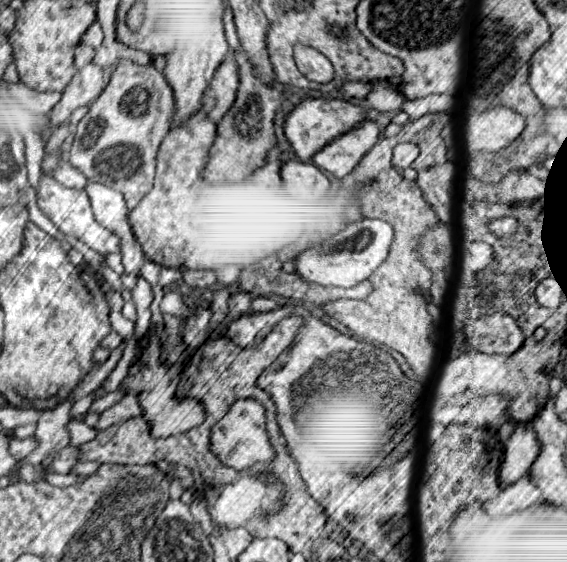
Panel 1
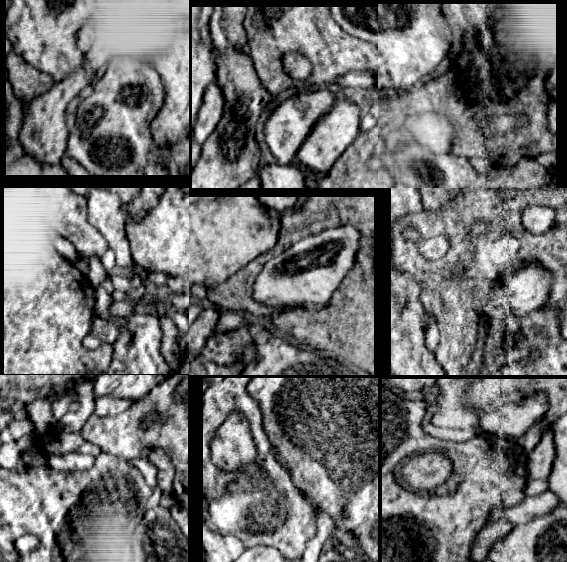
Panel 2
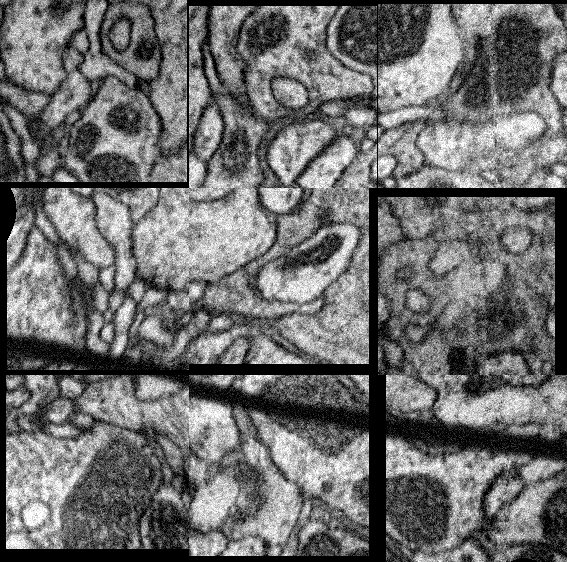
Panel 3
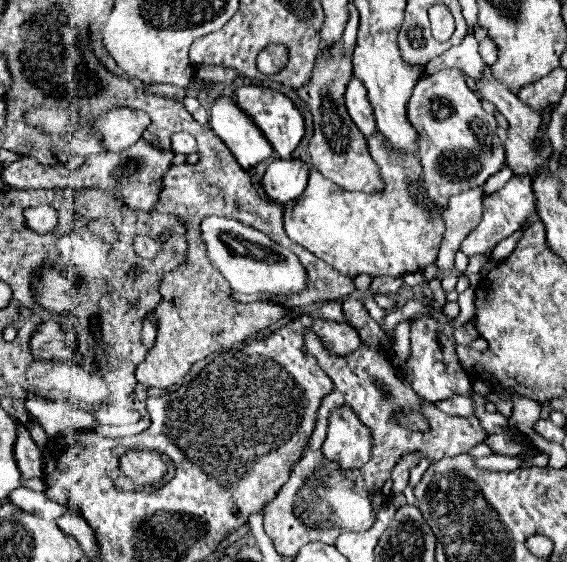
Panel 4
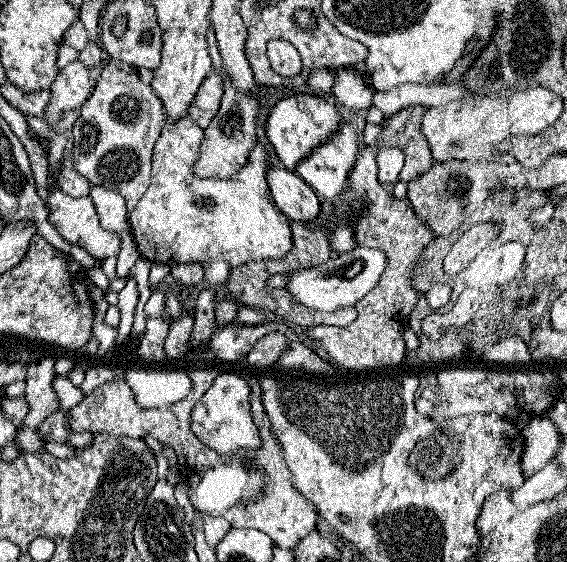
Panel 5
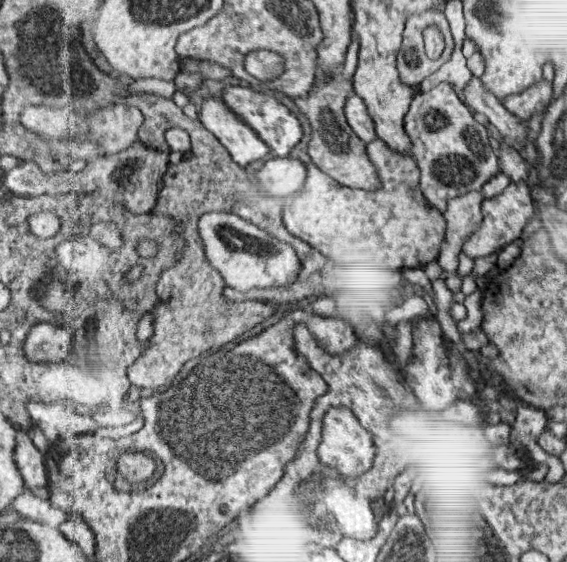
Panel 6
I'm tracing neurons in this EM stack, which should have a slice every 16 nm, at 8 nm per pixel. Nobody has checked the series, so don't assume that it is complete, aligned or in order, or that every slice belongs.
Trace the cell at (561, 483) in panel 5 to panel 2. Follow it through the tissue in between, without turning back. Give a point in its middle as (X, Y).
(539, 505)

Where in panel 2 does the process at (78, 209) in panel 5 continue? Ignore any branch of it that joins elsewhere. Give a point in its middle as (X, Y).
(66, 211)

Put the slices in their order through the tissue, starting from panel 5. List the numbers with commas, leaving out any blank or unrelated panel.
5, 1, 3, 6, 4, 2

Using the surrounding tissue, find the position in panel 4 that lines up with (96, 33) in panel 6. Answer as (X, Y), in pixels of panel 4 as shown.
(104, 36)

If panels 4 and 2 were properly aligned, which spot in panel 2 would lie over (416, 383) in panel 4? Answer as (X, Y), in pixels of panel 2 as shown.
(149, 382)

